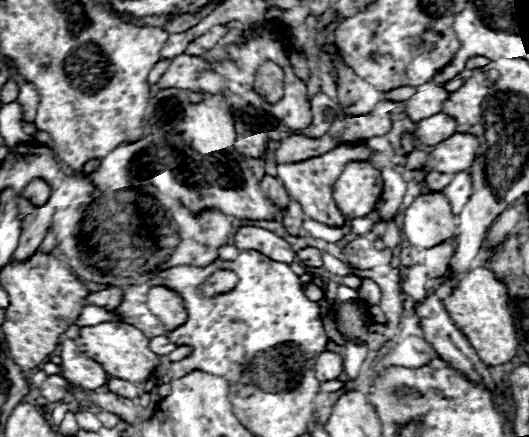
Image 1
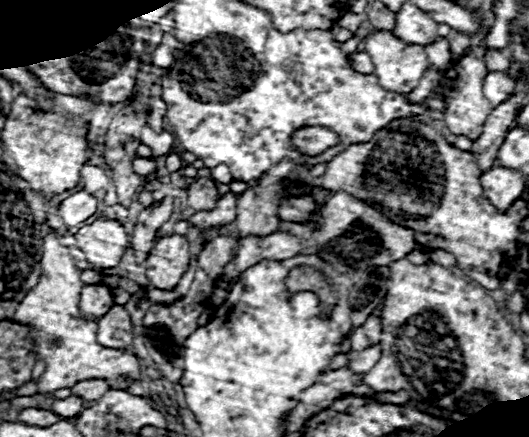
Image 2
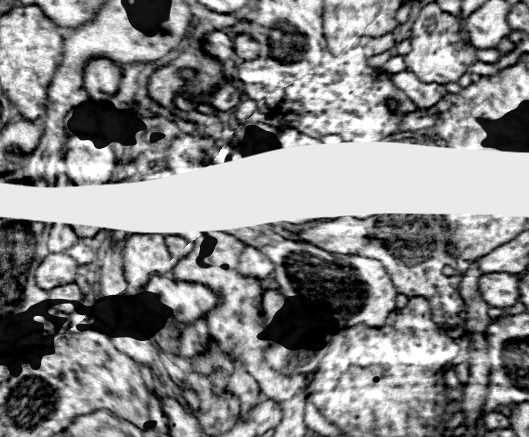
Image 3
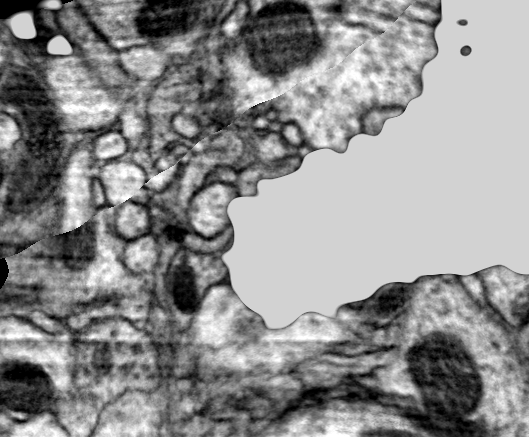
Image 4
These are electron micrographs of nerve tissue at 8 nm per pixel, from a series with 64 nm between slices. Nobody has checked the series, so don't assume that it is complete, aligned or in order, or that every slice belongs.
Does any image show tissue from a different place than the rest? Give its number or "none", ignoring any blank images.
none

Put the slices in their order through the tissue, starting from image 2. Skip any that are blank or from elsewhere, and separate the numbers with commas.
2, 4, 1, 3

